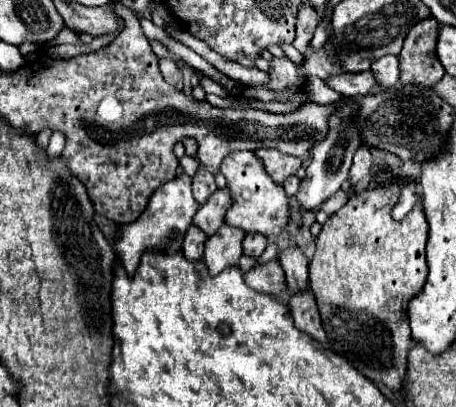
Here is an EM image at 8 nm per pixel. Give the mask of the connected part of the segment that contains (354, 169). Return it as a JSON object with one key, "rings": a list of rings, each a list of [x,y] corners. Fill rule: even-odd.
{"rings":[[[367,145],[360,146],[353,157],[353,164],[348,175],[352,192],[355,192],[355,187],[360,181],[360,178],[367,178],[366,176],[369,176],[371,163],[371,148]]]}

